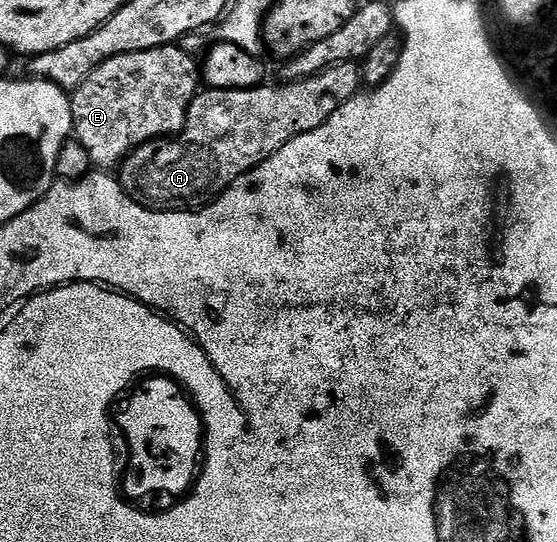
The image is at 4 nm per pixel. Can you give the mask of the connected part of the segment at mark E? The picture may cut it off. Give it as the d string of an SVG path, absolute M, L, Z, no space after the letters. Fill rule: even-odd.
M165 44L162 48L152 48L151 50L139 50L131 54L119 54L115 58L107 58L103 62L103 66L99 66L95 70L91 70L91 74L87 74L87 78L83 82L83 86L72 89L71 99L73 102L73 136L82 144L87 154L91 154L91 162L101 170L113 170L120 165L121 161L129 156L139 146L143 146L152 140L159 140L162 136L175 136L183 130L183 126L187 123L187 112L191 106L191 102L196 98L199 89L203 84L203 72L199 67L199 60L196 60L189 52L184 52L181 46L177 44Z

